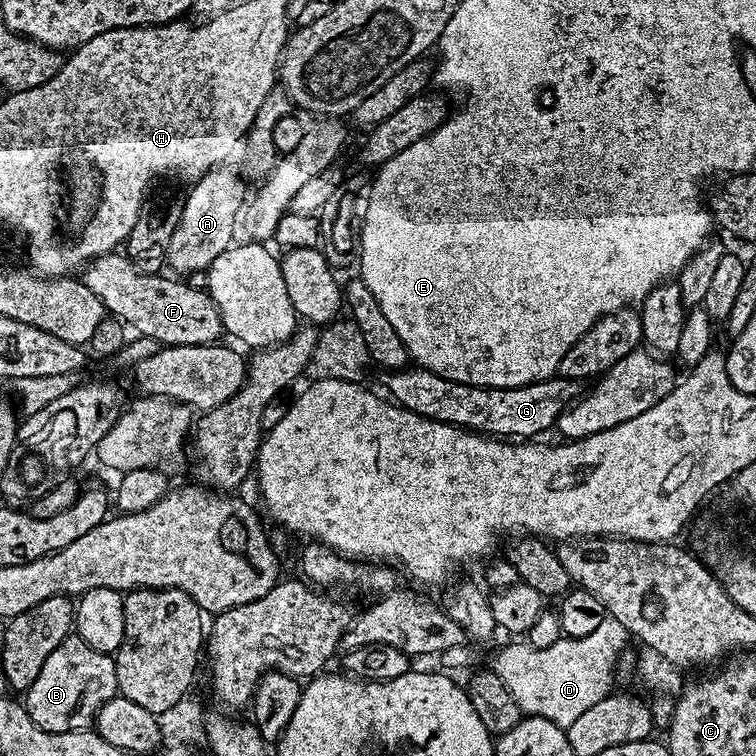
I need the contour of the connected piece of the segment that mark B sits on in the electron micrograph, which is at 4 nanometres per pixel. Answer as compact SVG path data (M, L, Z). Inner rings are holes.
M69 634L46 658L34 686L23 693L22 703L30 718L47 732L78 732L87 729L95 721L98 710L118 695L116 661L107 652L94 650L82 637Z

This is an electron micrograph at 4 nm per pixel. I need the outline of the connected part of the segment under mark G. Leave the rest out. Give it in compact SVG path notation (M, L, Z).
M405 366L389 371L385 376L388 376L384 380L384 388L389 392L387 395L407 412L492 438L543 437L540 435L555 425L556 419L569 404L576 403L582 392L581 381L565 380L559 374L551 380L539 380L513 388L479 388L459 384L419 366Z

